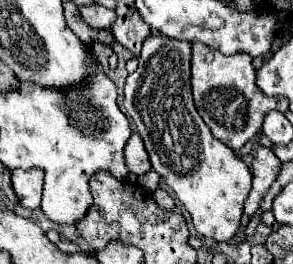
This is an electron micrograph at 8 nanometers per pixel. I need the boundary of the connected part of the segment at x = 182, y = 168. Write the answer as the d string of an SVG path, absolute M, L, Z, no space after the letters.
M150 36L142 44L142 54L138 58L138 70L128 74L124 86L124 108L128 116L136 122L138 134L144 140L146 152L150 156L152 168L164 178L170 190L178 196L184 208L192 216L192 224L198 234L212 238L216 242L228 242L236 236L242 218L242 206L250 192L252 174L248 166L222 142L218 142L206 122L202 122L190 86L190 42L170 40L166 36Z

